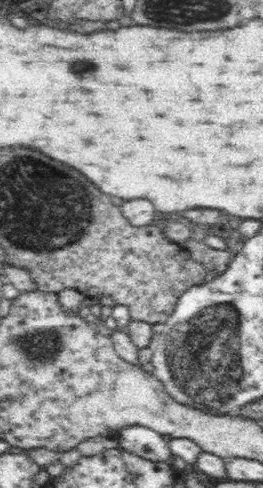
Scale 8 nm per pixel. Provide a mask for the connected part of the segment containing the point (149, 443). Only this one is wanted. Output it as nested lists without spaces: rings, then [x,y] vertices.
[[[127,427],[117,434],[122,450],[127,450],[143,459],[174,466],[174,454],[163,435],[147,427]]]

